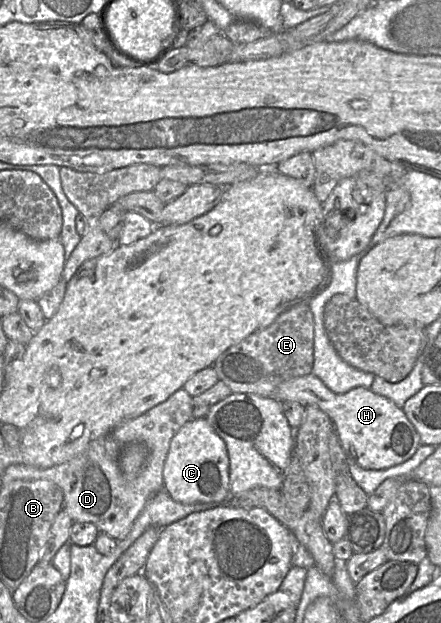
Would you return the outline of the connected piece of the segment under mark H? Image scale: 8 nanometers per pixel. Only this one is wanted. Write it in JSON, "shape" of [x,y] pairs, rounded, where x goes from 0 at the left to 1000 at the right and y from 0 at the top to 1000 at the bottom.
{"shape":[[[703,599],[639,613],[617,637],[633,645],[667,644],[687,652],[717,650],[735,660],[755,676],[794,742],[828,753],[878,753],[909,745],[932,735],[955,714],[952,700],[914,657],[839,623],[805,621],[766,632]]]}

